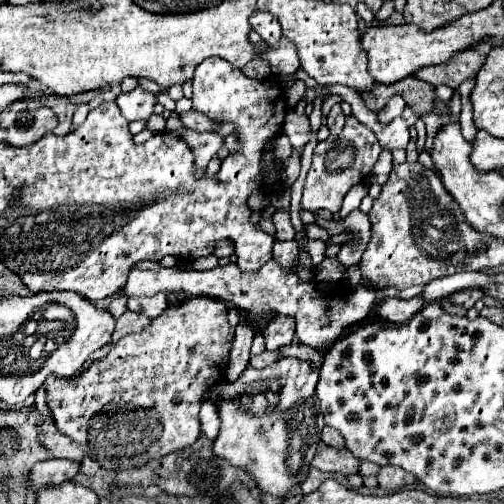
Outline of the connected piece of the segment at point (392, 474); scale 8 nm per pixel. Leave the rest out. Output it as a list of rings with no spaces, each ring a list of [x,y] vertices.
[[[385,465],[377,473],[377,481],[379,481],[381,489],[399,491],[401,487],[405,487],[405,471],[395,465]]]

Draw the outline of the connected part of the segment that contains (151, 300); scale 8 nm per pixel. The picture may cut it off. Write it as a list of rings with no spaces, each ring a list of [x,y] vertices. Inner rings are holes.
[[[157,293],[157,295],[151,295],[151,297],[135,297],[135,299],[129,299],[129,309],[135,311],[135,313],[141,313],[145,317],[159,317],[167,307],[167,297],[165,293]]]

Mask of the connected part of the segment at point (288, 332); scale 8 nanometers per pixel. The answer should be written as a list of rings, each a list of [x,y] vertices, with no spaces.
[[[275,315],[263,329],[263,335],[265,335],[265,347],[271,351],[289,345],[295,337],[295,319],[287,315]]]

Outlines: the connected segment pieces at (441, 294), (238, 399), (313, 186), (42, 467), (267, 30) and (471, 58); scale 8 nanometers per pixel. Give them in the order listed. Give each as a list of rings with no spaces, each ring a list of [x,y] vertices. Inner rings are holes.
[[[467,273],[467,283],[463,285],[463,275],[453,275],[453,277],[443,277],[443,279],[433,279],[421,293],[423,297],[423,303],[435,303],[435,301],[441,301],[445,297],[449,297],[451,293],[467,287],[467,285],[473,285],[477,283],[475,275],[469,275]]]
[[[283,357],[279,363],[265,369],[247,367],[235,383],[217,385],[213,393],[221,393],[223,399],[219,403],[221,429],[213,445],[215,455],[235,467],[245,467],[255,477],[255,483],[263,493],[285,497],[293,485],[305,481],[309,463],[321,441],[323,417],[319,413],[319,405],[309,403],[315,393],[317,379],[319,375],[309,363]],[[269,381],[277,381],[279,389],[265,393],[267,407],[259,413],[259,409],[253,407],[253,399],[257,395],[255,387],[257,383]]]
[[[349,115],[345,119],[343,131],[337,137],[329,135],[325,141],[317,143],[317,147],[313,151],[313,163],[311,163],[311,169],[305,179],[301,207],[307,211],[327,209],[331,213],[337,213],[341,209],[341,203],[343,203],[343,197],[347,195],[347,191],[353,185],[357,185],[369,177],[373,165],[379,159],[379,153],[381,153],[381,145],[377,141],[375,133],[369,127],[365,127],[363,123],[359,123],[353,115]]]
[[[49,459],[41,461],[31,469],[31,483],[35,489],[45,485],[59,485],[63,481],[71,481],[81,471],[81,465],[69,459]]]
[[[255,11],[251,17],[249,17],[249,23],[251,23],[251,29],[255,33],[259,33],[269,47],[275,47],[279,41],[281,41],[281,27],[279,27],[279,19],[275,19],[275,15],[267,13],[267,11]]]
[[[473,49],[459,51],[447,63],[417,69],[413,73],[413,77],[419,77],[419,79],[423,79],[435,87],[437,85],[449,85],[449,87],[457,89],[465,79],[477,75],[483,59],[485,59],[485,55],[479,55]]]

